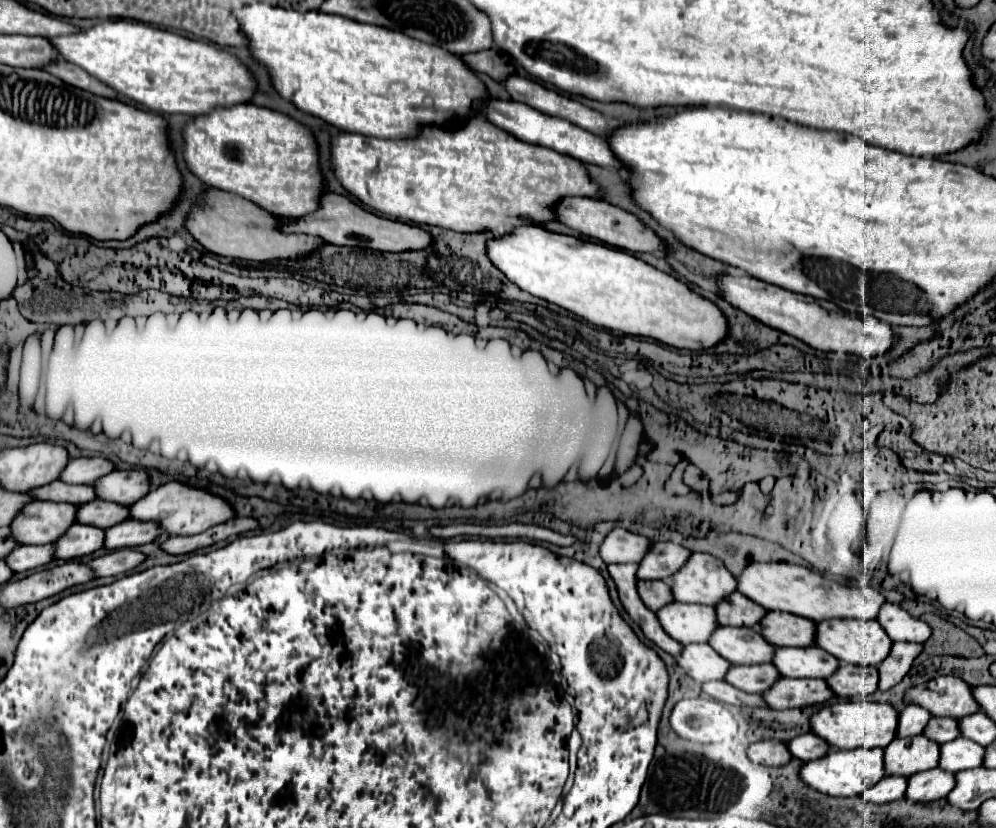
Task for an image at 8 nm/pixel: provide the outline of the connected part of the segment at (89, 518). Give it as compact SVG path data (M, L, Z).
M92 500L88 504L78 506L78 514L76 514L80 524L90 524L90 526L98 526L98 528L112 528L114 524L130 518L130 506L122 506L122 504L114 504L108 500Z

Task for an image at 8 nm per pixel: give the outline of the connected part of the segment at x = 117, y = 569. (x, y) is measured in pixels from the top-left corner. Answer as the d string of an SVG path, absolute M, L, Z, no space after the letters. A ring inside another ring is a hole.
M122 548L116 552L110 552L106 556L88 560L86 564L96 572L96 576L118 576L124 572L134 570L138 564L142 564L146 560L146 554L132 550L132 548Z

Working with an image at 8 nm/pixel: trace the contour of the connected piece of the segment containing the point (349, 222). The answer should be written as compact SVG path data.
M332 192L322 196L320 208L316 212L300 218L296 224L290 224L286 228L286 232L318 236L318 238L324 238L326 242L338 244L338 246L358 246L358 248L370 248L370 250L382 250L382 252L408 252L408 250L426 248L426 244L430 244L430 234L426 230L422 230L420 226L376 216L376 214L360 208L350 198L338 196Z

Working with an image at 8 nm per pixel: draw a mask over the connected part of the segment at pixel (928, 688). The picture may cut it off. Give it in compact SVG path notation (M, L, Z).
M938 676L908 690L908 702L928 708L934 716L952 716L958 720L980 710L972 686L954 676Z

